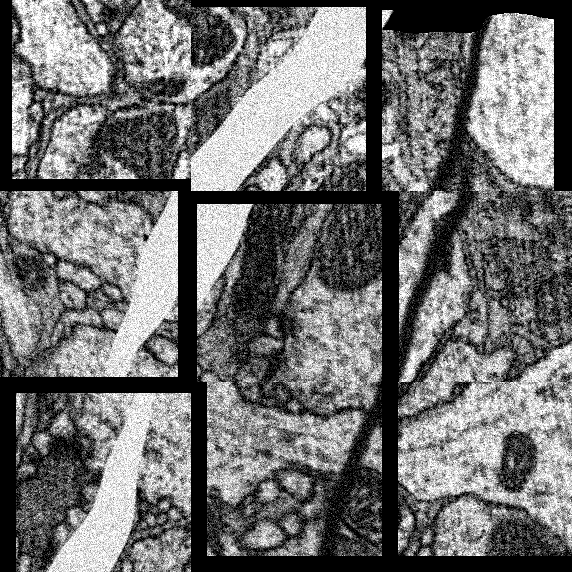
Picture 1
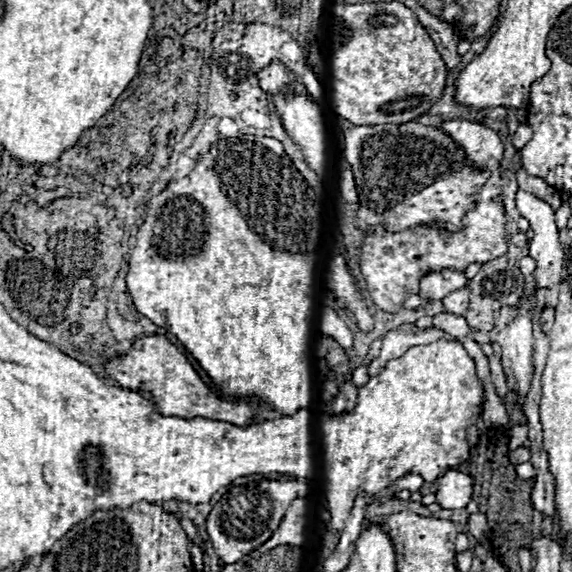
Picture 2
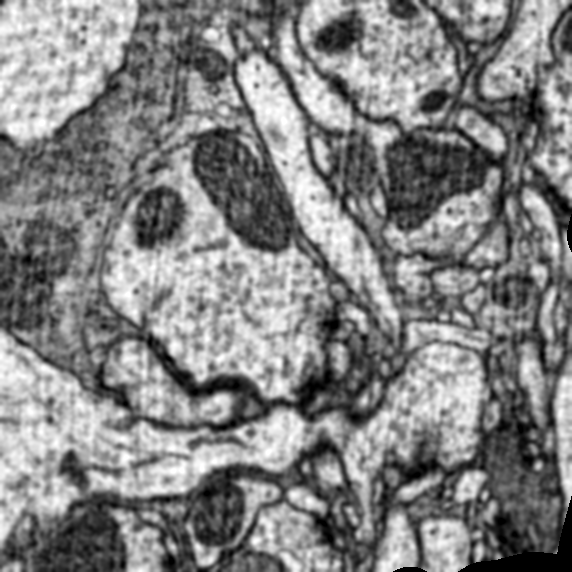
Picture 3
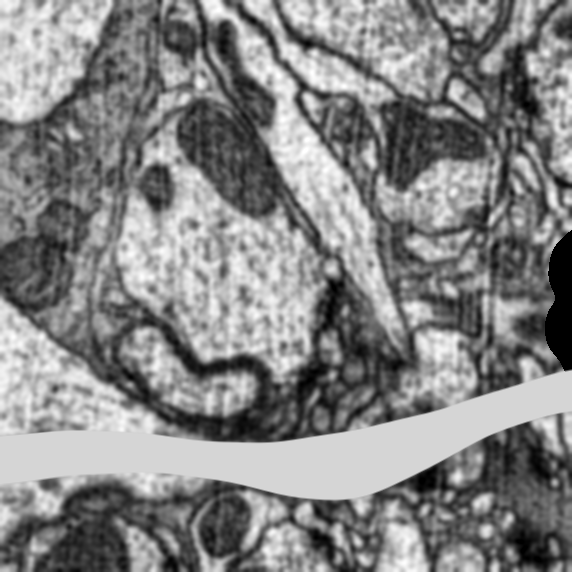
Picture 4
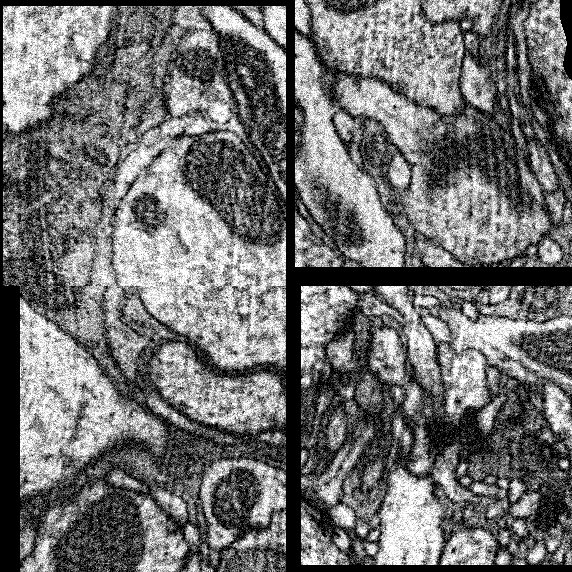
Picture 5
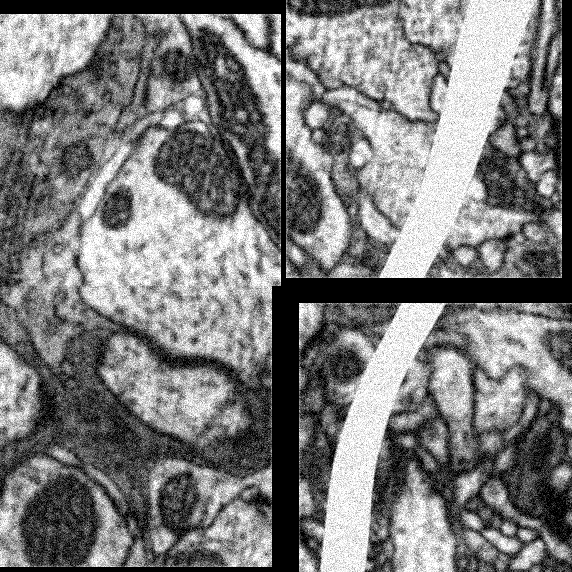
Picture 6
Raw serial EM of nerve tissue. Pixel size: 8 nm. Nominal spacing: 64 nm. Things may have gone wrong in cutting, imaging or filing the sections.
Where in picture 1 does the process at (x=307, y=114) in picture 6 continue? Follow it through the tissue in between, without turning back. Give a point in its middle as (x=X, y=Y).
(x=271, y=180)

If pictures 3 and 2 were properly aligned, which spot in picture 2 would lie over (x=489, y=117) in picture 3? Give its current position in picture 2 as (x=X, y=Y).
(x=479, y=118)

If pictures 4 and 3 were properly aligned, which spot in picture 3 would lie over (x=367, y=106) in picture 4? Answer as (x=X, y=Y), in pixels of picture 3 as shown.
(x=374, y=152)

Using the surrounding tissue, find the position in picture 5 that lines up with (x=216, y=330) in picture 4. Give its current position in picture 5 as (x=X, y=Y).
(x=238, y=347)

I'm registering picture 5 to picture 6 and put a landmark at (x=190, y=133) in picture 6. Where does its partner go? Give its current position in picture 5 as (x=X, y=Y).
(x=216, y=138)

